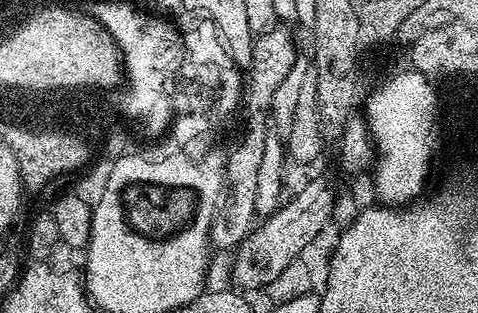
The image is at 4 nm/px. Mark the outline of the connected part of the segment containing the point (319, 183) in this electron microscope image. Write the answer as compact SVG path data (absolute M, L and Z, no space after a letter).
M320 179L308 183L303 191L295 197L284 200L267 221L256 224L254 228L252 228L251 233L238 242L237 248L233 253L233 281L240 290L262 290L266 285L272 283L273 279L277 278L277 275L285 270L285 267L294 261L300 260L300 258L304 256L302 253L306 251L307 244L326 227L327 220L332 220L333 217L337 197L331 194L331 189L325 182L326 180Z

